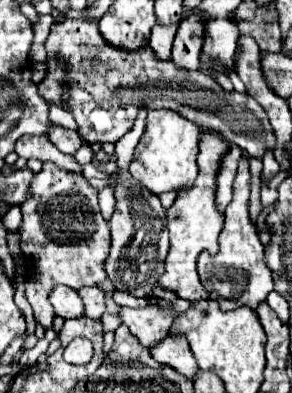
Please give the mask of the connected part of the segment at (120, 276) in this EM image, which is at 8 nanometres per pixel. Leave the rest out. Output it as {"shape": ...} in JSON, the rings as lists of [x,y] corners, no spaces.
{"shape":[[[124,171],[122,175],[110,175],[110,183],[116,185],[116,211],[108,221],[112,231],[112,247],[106,259],[106,273],[116,291],[126,291],[136,297],[148,297],[158,285],[170,247],[166,213],[162,213],[160,199],[146,187],[136,183],[136,179],[128,175],[128,171]]]}

